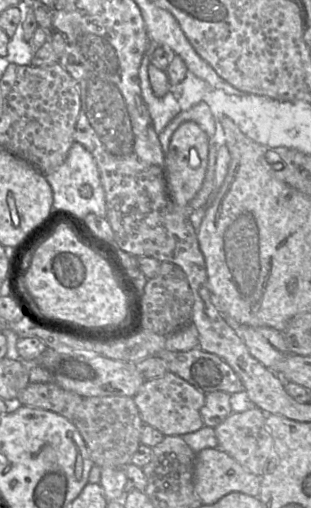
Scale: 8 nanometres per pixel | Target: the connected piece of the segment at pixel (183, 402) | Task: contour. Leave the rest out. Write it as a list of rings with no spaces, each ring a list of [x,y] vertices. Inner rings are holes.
[[[172,372],[146,380],[133,397],[144,425],[150,425],[165,436],[183,436],[198,431],[204,426],[201,408],[208,393],[196,389],[192,384]]]

